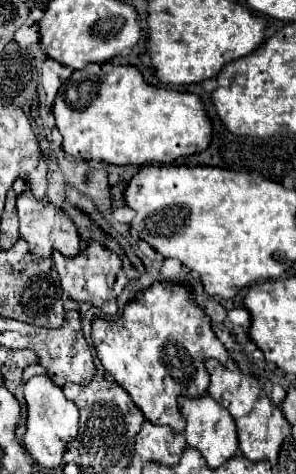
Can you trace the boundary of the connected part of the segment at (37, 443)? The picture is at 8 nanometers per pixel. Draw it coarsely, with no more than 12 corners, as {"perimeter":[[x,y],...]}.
{"perimeter":[[47,375],[25,383],[31,453],[65,453],[77,407]]}

